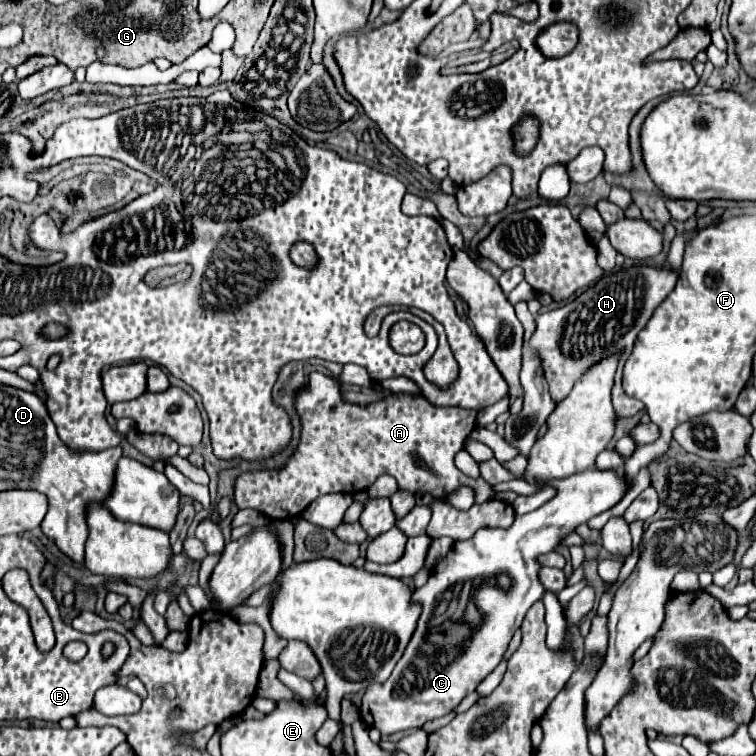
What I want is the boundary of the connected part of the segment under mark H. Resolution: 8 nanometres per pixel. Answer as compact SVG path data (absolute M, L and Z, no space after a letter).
M644 265L620 269L618 273L602 277L594 287L586 289L572 303L566 303L564 307L546 313L538 313L536 331L530 337L528 345L540 359L554 403L560 403L564 401L564 397L568 397L572 385L578 381L580 375L584 375L588 367L596 365L596 361L602 361L604 357L612 357L612 353L620 353L616 381L612 387L614 413L618 417L634 417L638 411L644 409L638 399L632 399L622 391L622 367L632 351L636 335L648 323L654 309L674 289L676 277L678 275L670 269L652 269Z

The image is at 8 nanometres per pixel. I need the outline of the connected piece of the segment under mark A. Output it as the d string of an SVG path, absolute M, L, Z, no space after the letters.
M352 363L342 367L338 378L310 373L308 387L296 397L296 409L302 419L300 445L284 469L244 473L236 479L234 501L240 509L250 507L270 519L288 519L300 515L320 495L354 495L368 489L380 475L392 475L400 491L426 491L432 497L446 499L456 487L470 485L476 491L476 503L492 499L494 491L484 479L470 479L454 465L454 455L474 429L474 409L438 407L414 395L388 395L368 407L360 407L344 401L342 383L372 387L366 369Z

